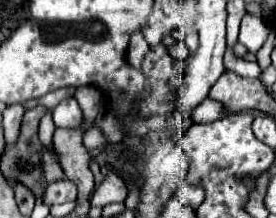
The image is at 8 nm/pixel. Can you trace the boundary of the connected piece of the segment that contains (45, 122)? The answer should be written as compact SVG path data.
M47 112L47 114L41 118L41 126L39 126L39 140L41 140L41 144L51 146L53 132L55 132L55 124L53 124L53 118L51 118L51 112Z

